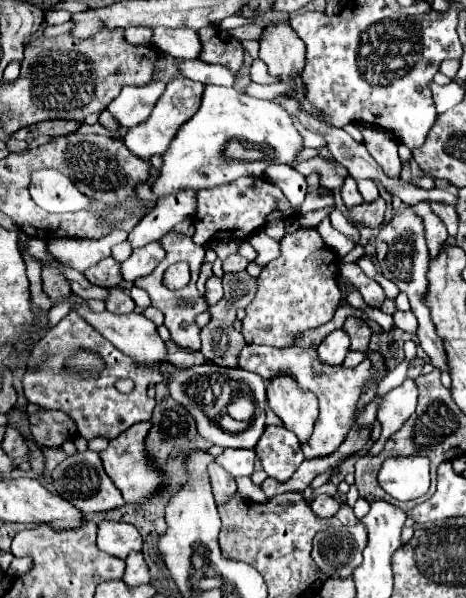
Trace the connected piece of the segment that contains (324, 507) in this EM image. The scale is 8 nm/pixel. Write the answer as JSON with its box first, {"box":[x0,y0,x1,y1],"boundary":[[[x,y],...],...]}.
{"box":[312,495,340,519],"boundary":[[[316,495],[314,497],[314,503],[312,503],[312,511],[314,515],[320,515],[320,519],[328,519],[328,517],[334,517],[340,509],[340,503],[330,497],[330,495]]]}

